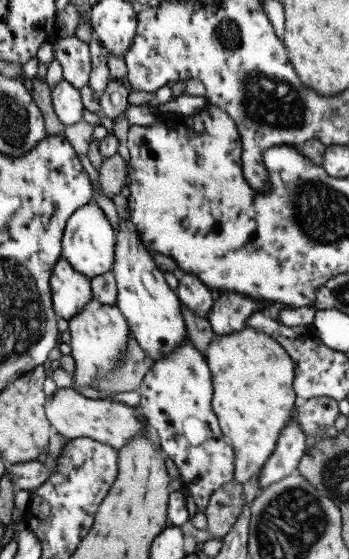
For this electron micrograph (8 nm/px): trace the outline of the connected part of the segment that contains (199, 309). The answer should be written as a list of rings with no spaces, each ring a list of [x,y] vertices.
[[[184,274],[175,289],[181,304],[192,310],[198,316],[207,317],[214,306],[217,292],[202,284],[200,278],[194,274]]]

